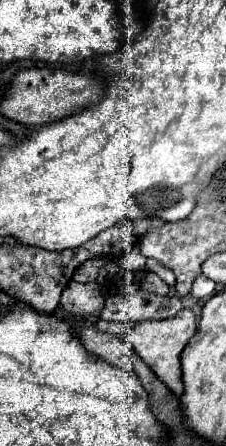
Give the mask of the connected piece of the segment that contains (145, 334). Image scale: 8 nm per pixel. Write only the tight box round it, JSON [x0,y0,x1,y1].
[125,309,197,397]

